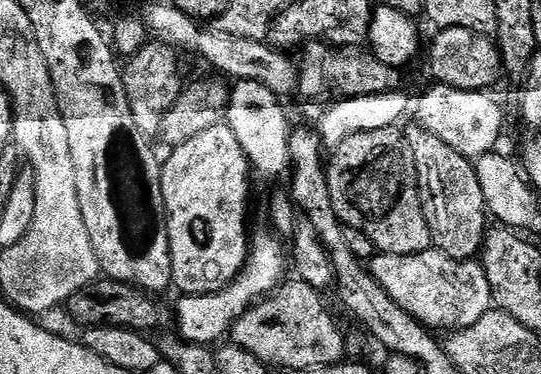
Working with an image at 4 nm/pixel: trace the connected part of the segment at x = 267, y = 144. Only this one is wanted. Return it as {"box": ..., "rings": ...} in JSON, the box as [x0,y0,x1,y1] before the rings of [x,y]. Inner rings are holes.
{"box":[223,80,291,180],"rings":[[[254,80],[236,81],[229,89],[229,106],[223,113],[224,123],[239,138],[243,154],[249,159],[249,167],[265,180],[286,175],[289,163],[289,134],[291,123],[285,108],[281,105],[282,97],[272,92],[263,82]]]}

